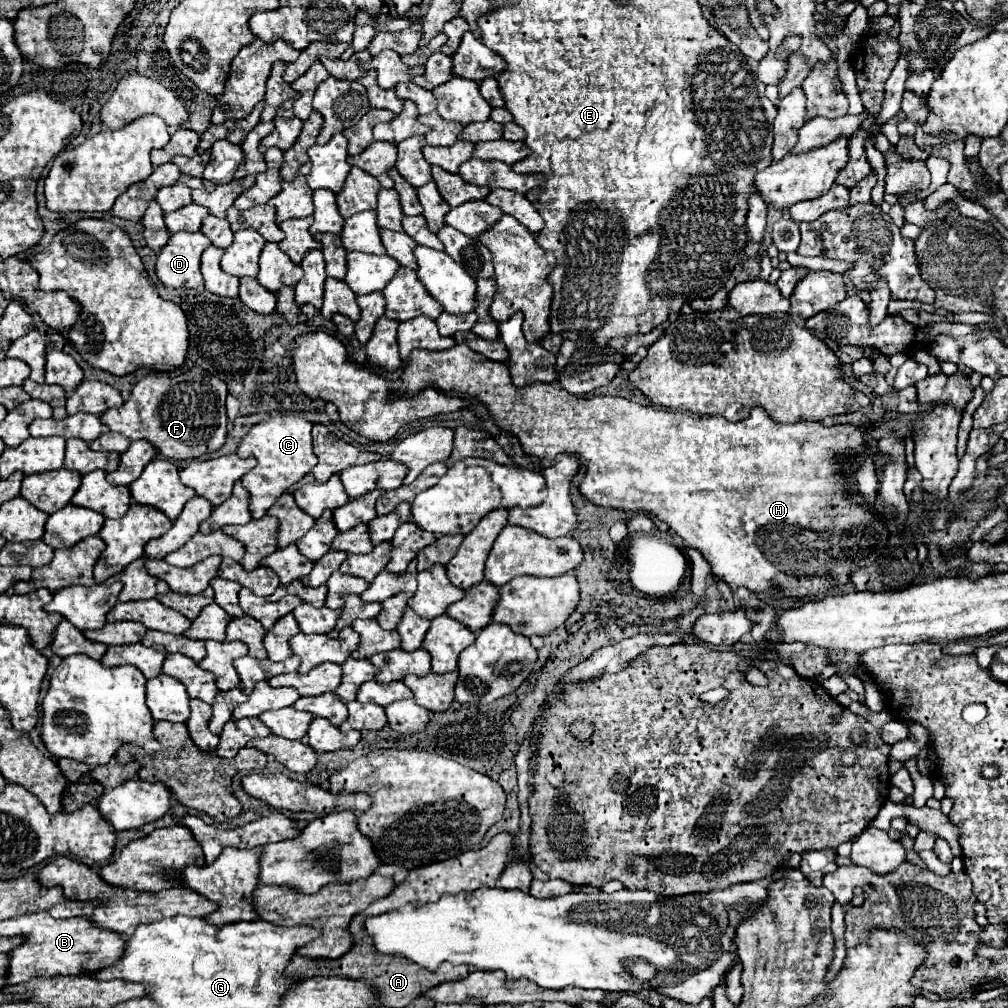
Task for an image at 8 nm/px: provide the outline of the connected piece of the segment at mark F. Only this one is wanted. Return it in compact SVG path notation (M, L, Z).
M192 367L180 375L174 375L174 377L146 375L134 385L130 399L122 407L108 409L102 413L100 419L104 425L108 425L110 431L104 433L102 437L98 437L96 441L92 441L90 449L124 453L132 441L146 439L168 459L194 459L194 457L200 457L204 453L212 453L216 449L220 449L226 441L226 423L228 423L226 407L224 407L226 395L228 395L226 383L202 367Z

